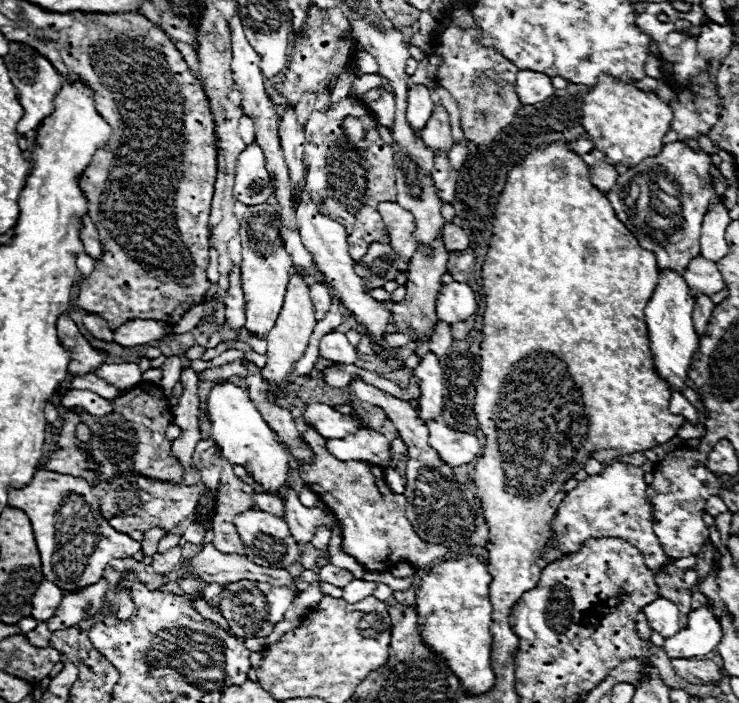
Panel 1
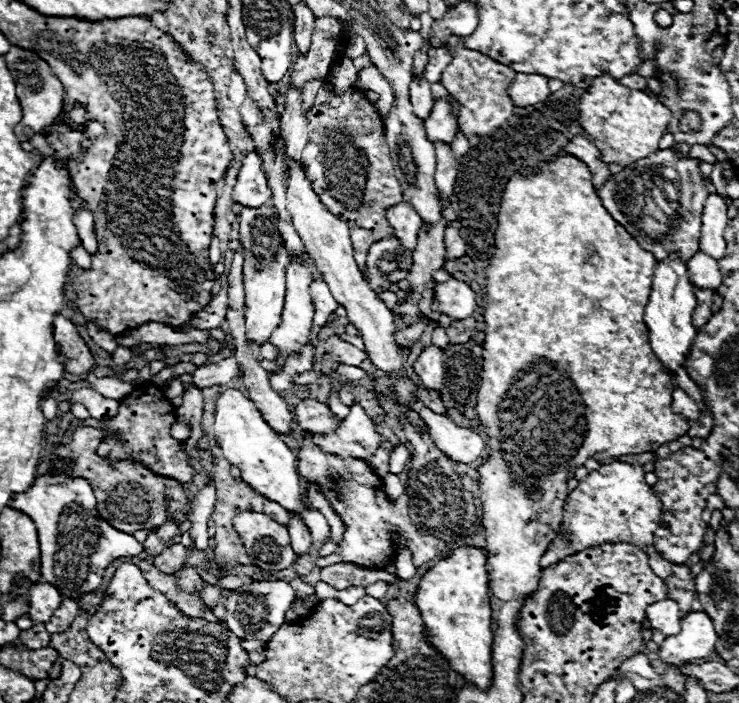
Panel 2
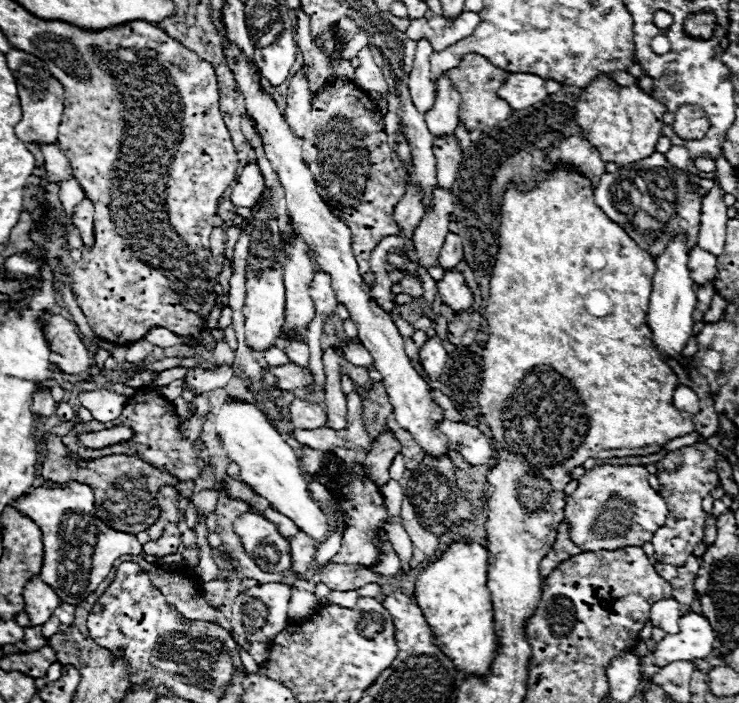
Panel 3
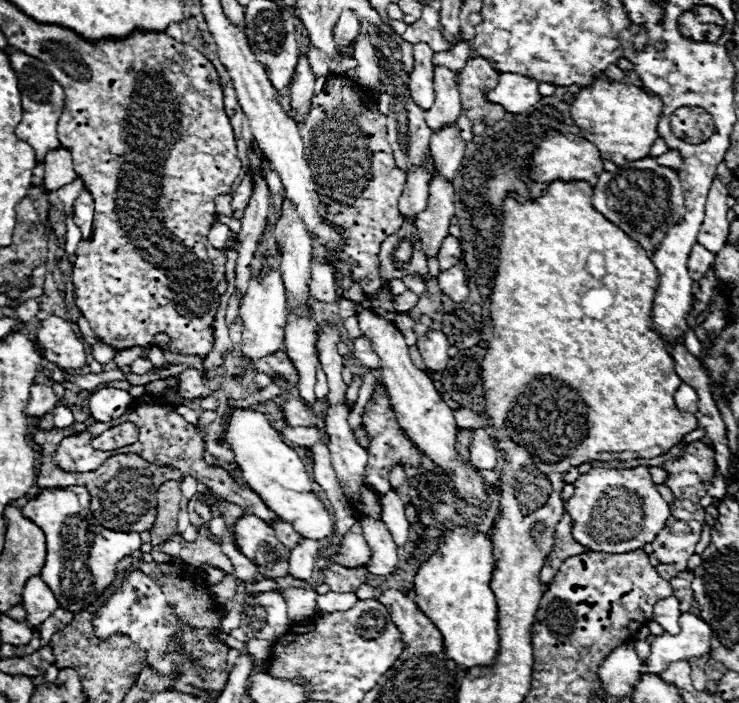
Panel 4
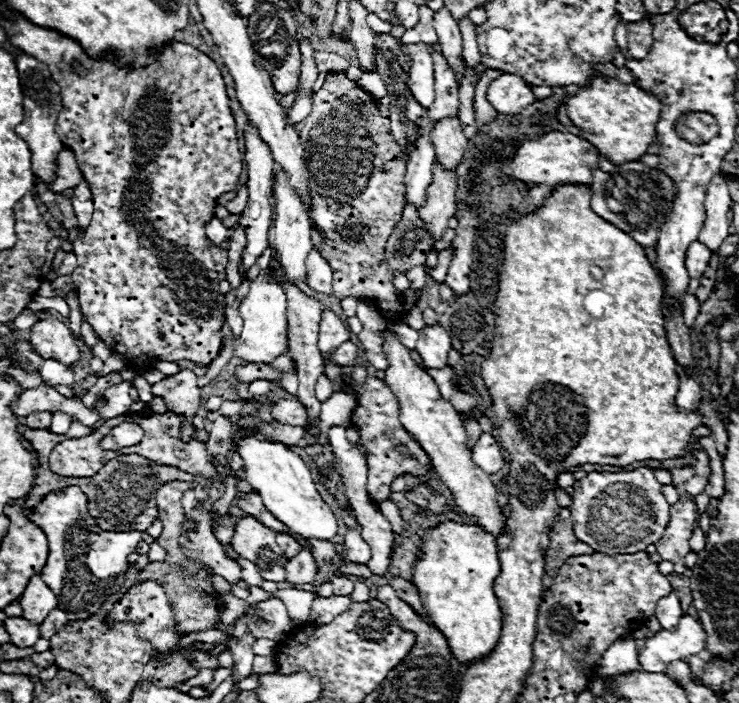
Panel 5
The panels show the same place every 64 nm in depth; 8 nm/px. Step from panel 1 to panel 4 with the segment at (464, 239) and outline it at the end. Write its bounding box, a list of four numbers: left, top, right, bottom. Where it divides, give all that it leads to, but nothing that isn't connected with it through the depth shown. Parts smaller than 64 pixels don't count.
[438,236,462,270]

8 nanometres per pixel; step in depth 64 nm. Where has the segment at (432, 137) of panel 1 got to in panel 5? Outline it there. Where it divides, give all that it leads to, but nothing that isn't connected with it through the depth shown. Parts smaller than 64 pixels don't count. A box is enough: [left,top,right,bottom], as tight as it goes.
[428,48,460,126]

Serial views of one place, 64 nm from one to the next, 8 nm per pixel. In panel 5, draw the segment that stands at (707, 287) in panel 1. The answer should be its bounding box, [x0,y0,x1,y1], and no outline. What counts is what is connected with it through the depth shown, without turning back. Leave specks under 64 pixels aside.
[686,240,712,278]

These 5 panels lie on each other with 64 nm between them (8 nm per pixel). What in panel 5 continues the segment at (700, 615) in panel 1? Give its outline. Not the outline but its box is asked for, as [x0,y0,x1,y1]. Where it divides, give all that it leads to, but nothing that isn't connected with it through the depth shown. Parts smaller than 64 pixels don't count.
[638,614,706,672]

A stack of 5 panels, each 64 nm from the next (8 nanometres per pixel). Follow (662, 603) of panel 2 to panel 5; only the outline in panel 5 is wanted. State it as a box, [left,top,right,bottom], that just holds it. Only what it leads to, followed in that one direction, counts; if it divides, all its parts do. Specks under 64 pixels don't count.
[654,592,684,630]

